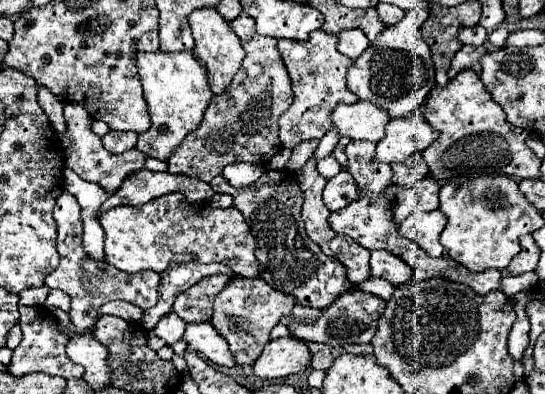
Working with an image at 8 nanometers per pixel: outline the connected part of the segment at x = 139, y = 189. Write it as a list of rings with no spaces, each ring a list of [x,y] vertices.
[[[141,168],[125,178],[121,188],[101,204],[99,212],[107,212],[115,206],[143,206],[149,200],[169,194],[169,192],[183,192],[189,202],[195,200],[211,200],[215,194],[207,182],[199,178],[189,178],[185,174],[169,174],[169,172],[149,172]]]

